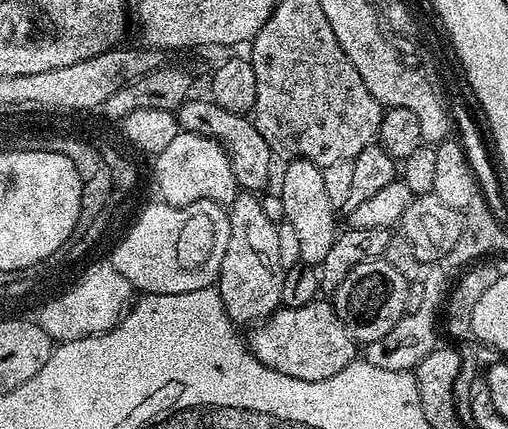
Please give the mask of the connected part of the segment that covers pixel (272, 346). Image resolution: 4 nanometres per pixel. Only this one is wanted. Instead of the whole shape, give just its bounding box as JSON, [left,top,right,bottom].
[246,298,357,382]

